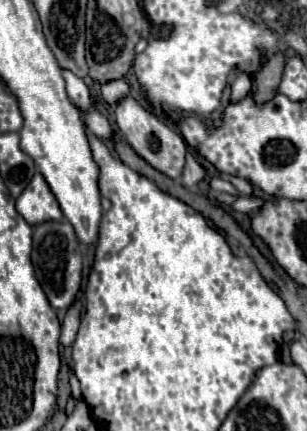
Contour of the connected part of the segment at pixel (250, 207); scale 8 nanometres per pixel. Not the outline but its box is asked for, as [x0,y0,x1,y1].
[233,196,263,214]

